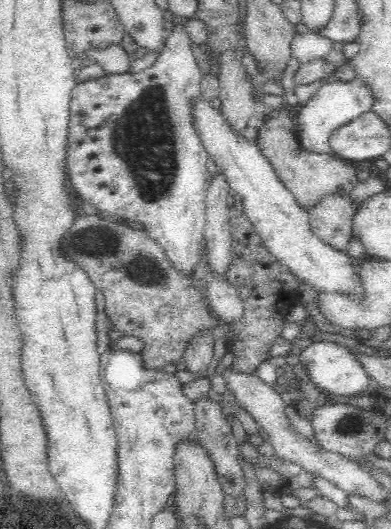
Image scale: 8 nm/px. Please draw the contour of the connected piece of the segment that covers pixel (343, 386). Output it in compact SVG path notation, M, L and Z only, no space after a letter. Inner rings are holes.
M317 341L305 347L299 356L300 362L306 364L306 370L310 372L312 380L326 392L349 396L365 392L368 387L369 375L365 372L362 362L356 358L356 354L348 346L335 341Z

